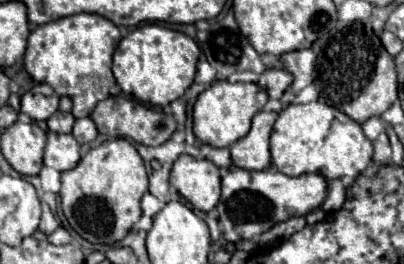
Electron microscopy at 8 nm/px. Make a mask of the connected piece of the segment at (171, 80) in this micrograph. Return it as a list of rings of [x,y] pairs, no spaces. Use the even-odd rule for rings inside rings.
[[[144,24],[122,38],[114,52],[112,72],[122,92],[132,94],[144,104],[166,106],[178,100],[192,86],[198,56],[200,48],[190,36],[174,32],[160,24]]]

